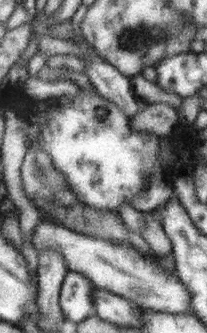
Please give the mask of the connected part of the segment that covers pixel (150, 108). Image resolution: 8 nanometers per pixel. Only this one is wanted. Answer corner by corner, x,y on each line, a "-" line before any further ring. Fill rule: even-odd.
157,101
154,103
143,103
142,109
132,116
131,130
146,131
153,135
168,137
171,129
178,122
176,109

